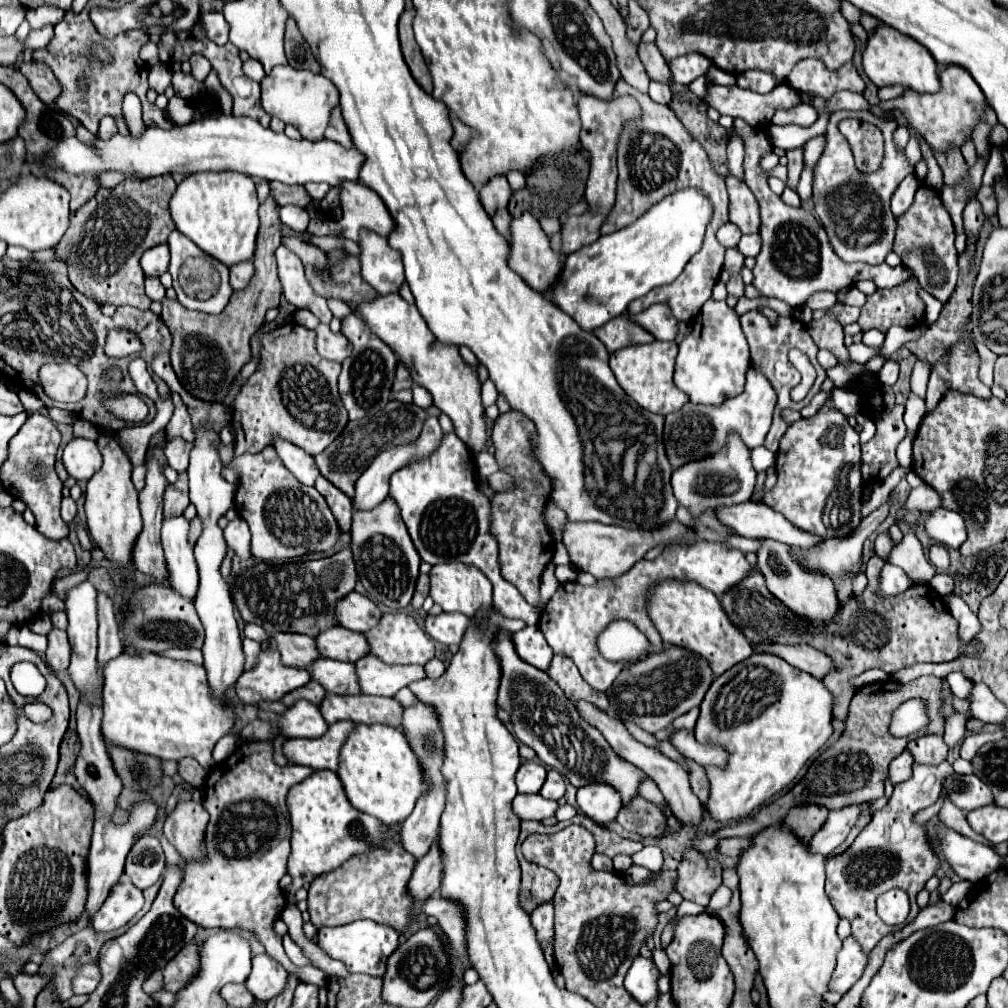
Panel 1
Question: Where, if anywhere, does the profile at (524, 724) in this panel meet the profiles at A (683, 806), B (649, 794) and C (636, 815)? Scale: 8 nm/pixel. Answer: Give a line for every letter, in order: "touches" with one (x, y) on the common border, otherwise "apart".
A: touches (606, 739)
B: touches (638, 784)
C: touches (630, 800)

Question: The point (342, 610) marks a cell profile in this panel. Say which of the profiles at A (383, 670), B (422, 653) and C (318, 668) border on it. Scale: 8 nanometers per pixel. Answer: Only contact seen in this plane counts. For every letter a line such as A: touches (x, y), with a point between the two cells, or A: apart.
A: apart
B: touches (376, 624)
C: apart

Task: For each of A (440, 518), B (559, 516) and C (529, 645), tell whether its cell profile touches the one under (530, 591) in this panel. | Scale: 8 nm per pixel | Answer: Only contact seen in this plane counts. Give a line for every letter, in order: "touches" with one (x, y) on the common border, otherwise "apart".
A: touches (500, 564)
B: touches (548, 525)
C: apart

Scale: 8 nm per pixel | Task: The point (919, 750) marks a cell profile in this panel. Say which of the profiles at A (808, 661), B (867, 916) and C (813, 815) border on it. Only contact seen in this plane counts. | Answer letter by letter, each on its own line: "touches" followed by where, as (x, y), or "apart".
A: apart
B: touches (930, 764)
C: apart

